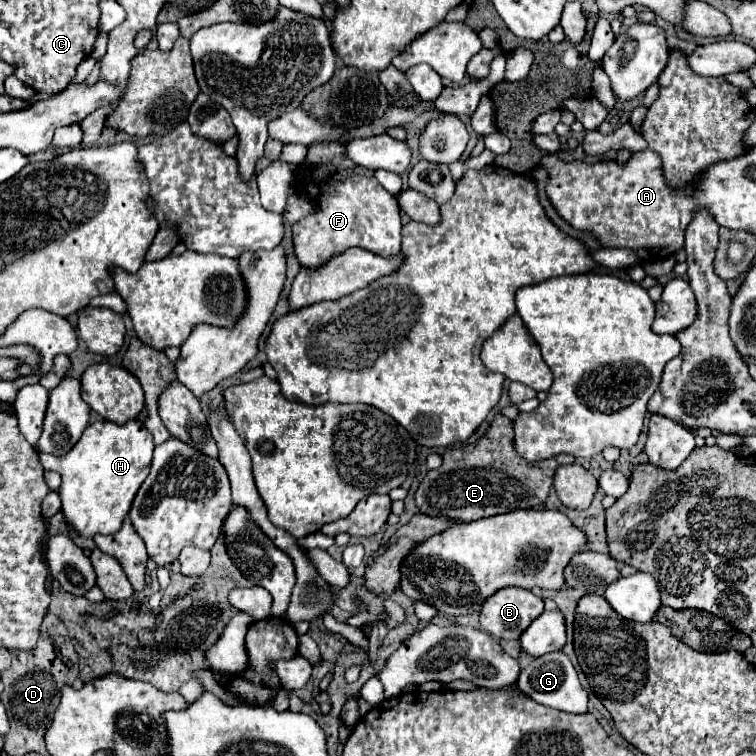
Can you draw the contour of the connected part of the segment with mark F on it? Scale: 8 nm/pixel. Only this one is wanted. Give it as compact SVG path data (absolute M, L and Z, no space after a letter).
M307 170L295 174L295 188L313 200L313 212L293 224L295 258L303 268L319 268L335 254L353 246L367 248L381 256L395 256L401 250L401 210L397 198L375 178L351 176L347 180L317 180L313 172Z

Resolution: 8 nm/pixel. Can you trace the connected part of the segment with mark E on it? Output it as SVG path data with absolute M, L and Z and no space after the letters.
M497 414L487 434L475 444L451 448L443 454L443 464L437 470L429 470L421 480L415 492L415 504L421 514L461 522L505 514L519 508L535 508L547 500L555 468L569 462L575 462L571 454L559 454L557 458L547 458L543 462L527 462L519 458L513 448L513 422Z

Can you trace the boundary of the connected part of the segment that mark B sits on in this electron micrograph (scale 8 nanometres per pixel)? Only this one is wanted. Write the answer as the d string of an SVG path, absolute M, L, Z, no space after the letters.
M503 588L483 602L481 628L495 638L517 640L541 612L543 600L531 590Z

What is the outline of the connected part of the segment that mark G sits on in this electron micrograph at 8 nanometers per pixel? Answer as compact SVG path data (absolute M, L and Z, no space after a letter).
M563 650L549 652L545 656L535 658L527 668L523 668L519 672L517 686L521 692L525 692L529 698L533 698L535 702L539 702L543 706L557 708L563 712L573 712L573 714L587 712L587 692L583 690L579 676L577 676L577 670L573 668L569 656Z

